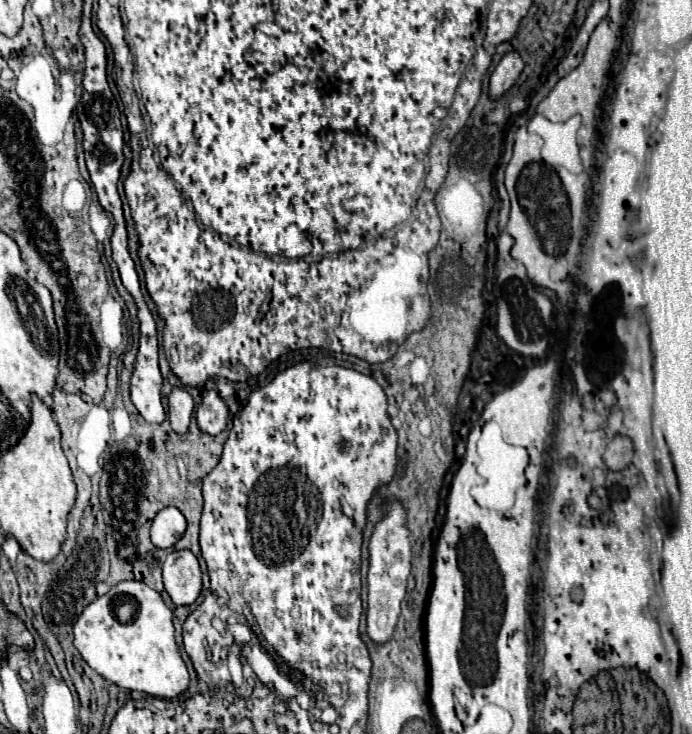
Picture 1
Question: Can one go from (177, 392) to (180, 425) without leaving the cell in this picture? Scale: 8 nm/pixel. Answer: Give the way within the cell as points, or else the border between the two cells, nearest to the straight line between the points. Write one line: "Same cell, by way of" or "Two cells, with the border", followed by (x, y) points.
Same cell, by way of (184, 409)

